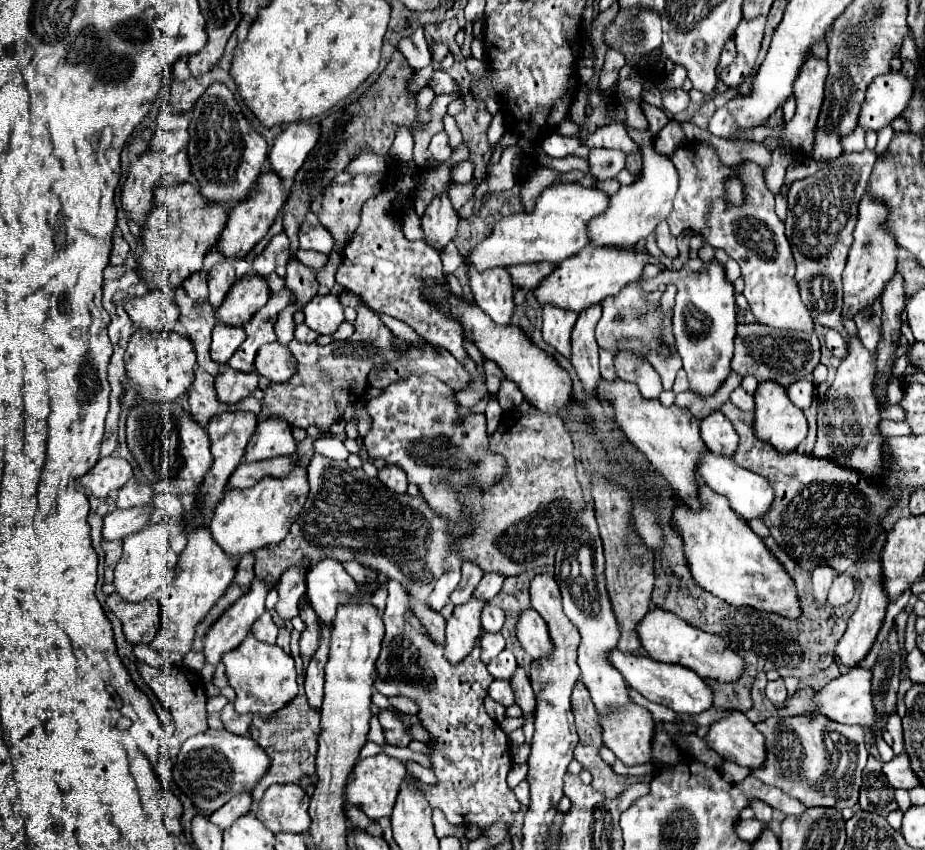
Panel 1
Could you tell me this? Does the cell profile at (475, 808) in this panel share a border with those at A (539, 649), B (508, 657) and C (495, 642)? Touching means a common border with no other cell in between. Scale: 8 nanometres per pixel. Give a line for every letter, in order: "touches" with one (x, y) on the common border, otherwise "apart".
A: apart
B: touches (489, 672)
C: touches (480, 652)

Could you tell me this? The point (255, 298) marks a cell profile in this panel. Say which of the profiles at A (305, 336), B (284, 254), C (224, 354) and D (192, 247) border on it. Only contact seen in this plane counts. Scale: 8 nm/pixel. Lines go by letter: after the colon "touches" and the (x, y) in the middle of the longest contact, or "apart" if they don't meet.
A: apart
B: touches (258, 274)
C: touches (228, 324)
D: apart

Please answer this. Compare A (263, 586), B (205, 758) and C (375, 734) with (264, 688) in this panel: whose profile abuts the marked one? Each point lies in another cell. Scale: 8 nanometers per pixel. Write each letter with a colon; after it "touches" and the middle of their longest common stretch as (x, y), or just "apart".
A: touches (235, 647)
B: apart
C: apart

